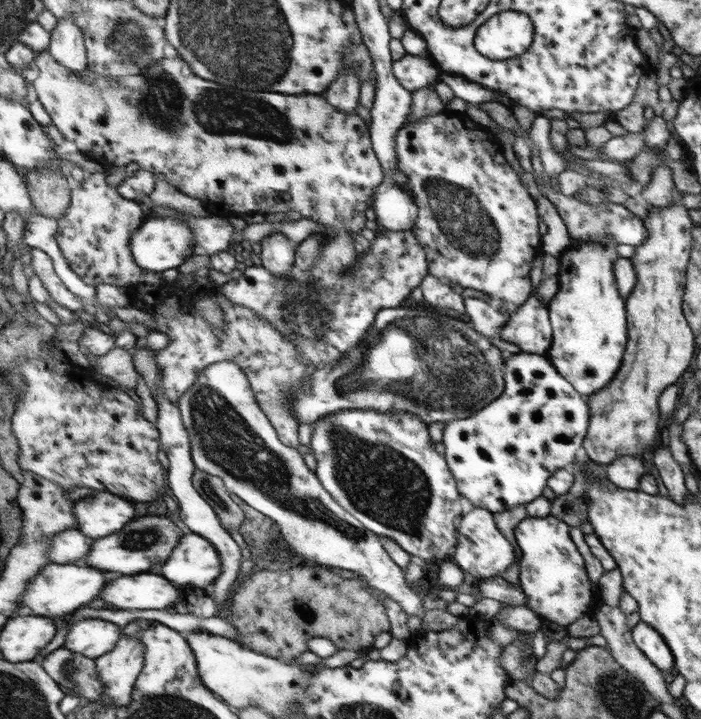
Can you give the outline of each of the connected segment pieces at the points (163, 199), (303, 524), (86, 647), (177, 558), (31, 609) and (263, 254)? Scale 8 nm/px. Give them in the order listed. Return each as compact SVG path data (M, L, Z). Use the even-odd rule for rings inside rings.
M154 174L154 182L156 182L156 188L149 198L155 207L172 207L194 216L210 217L212 215L204 206L204 201L185 194L180 188L170 183L166 174Z
M232 359L208 366L200 373L196 385L182 396L179 405L183 412L184 423L192 435L192 454L197 468L219 476L229 493L236 494L246 504L272 518L280 526L283 543L286 549L292 552L294 559L301 563L309 561L323 567L358 572L380 595L396 600L409 617L416 615L423 620L426 611L422 608L422 596L406 582L405 572L388 558L375 531L368 530L359 519L336 502L336 498L332 497L326 488L322 488L323 484L318 482L316 474L308 470L308 466L304 464L296 449L284 446L284 442L276 436L277 430L270 424L271 420L268 420L267 414L262 412L263 407L260 406L243 367Z
M86 618L72 626L65 647L98 660L116 649L122 630L122 626L114 622Z
M186 530L172 558L159 572L178 585L206 589L216 584L222 568L220 552L214 543L204 535Z
M50 563L34 575L34 579L28 583L26 595L21 600L21 606L15 613L15 617L44 616L47 618L58 618L58 616L67 616L76 612L78 608L86 605L97 605L102 589L108 585L108 581L112 581L114 576L106 570L96 570L87 564L64 564Z
M271 233L261 241L262 251L259 252L260 259L262 259L261 266L278 277L290 277L295 264L294 243L283 233Z

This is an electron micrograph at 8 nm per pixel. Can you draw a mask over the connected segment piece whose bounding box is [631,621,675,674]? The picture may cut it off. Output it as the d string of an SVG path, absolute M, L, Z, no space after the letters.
M640 621L631 631L631 638L650 662L660 671L674 670L675 657L664 638L650 625Z

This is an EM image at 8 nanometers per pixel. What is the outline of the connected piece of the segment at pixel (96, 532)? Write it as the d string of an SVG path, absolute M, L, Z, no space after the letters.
M110 491L88 495L76 503L77 528L90 538L102 538L122 530L137 516L136 506Z

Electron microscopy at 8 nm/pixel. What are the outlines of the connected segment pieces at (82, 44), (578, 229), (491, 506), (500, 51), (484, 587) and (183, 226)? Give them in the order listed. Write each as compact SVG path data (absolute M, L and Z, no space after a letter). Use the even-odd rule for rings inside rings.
M72 17L59 20L53 32L50 51L60 64L74 70L78 76L84 76L88 70L88 48L86 48L86 34L77 26Z
M537 180L537 183L543 196L546 196L556 205L556 210L562 216L568 234L572 238L578 241L588 241L590 237L604 235L604 233L612 233L612 237L616 237L618 244L624 243L634 246L640 246L642 242L648 240L648 231L646 231L646 225L644 225L643 219L631 210L628 210L624 205L606 202L605 204L600 204L600 206L590 206L590 204L584 204L584 202L575 200L574 197L563 196L552 187L545 185L544 182L540 183ZM540 184L544 184L544 186L542 187Z
M514 353L505 360L504 393L468 418L446 422L442 442L448 466L456 478L460 494L474 507L486 507L492 514L542 497L548 478L558 469L569 468L576 462L576 452L583 446L589 422L587 398L559 373L546 354Z
M507 10L480 25L475 46L486 58L504 60L521 56L533 41L534 27L527 14Z
M496 576L485 580L478 580L474 585L475 592L482 593L484 598L492 598L506 605L516 607L527 604L522 587L508 583L502 576Z
M151 215L132 237L132 253L135 262L150 272L166 272L176 269L186 263L193 254L194 245L198 245L198 238L190 224L178 218L167 218Z

